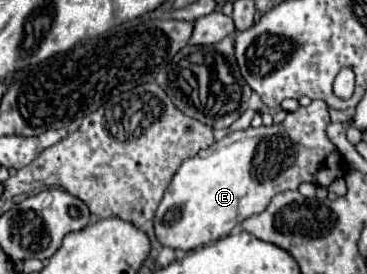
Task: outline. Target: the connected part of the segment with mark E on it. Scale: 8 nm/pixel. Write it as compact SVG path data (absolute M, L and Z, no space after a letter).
M313 101L309 107L299 107L297 111L287 113L287 119L281 125L271 127L249 127L245 131L235 131L225 135L221 141L213 143L209 149L199 151L195 157L183 161L177 169L169 187L155 211L155 237L163 247L189 251L201 247L209 241L217 241L231 233L233 227L243 223L247 217L265 211L271 197L287 191L297 189L299 183L309 181L317 187L327 187L331 181L341 177L343 163L339 149L327 139L325 127L329 123L329 113L325 101Z

